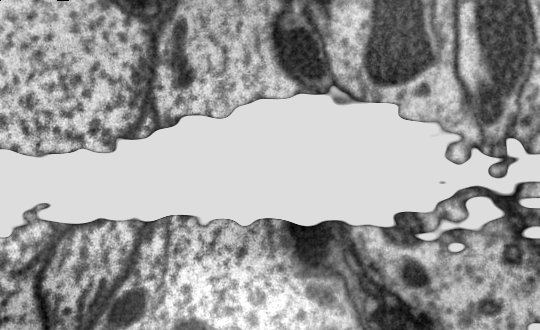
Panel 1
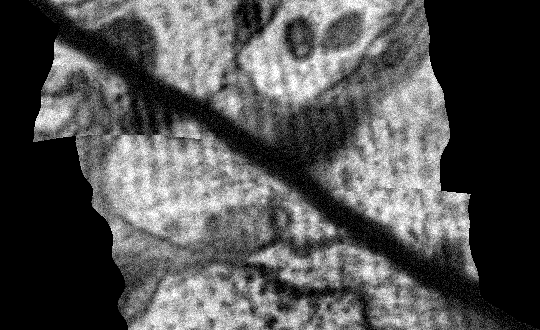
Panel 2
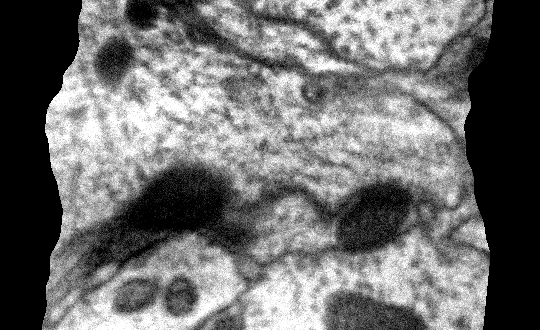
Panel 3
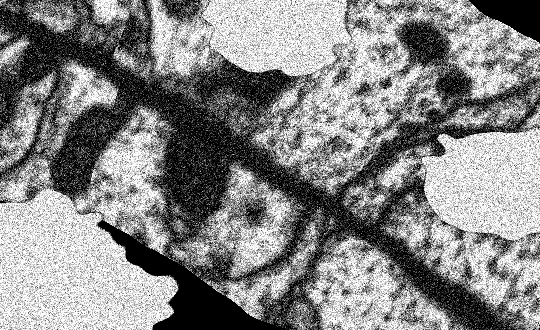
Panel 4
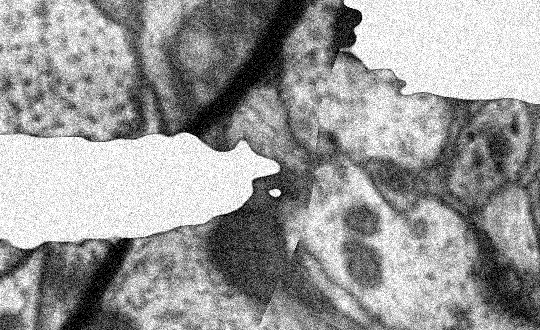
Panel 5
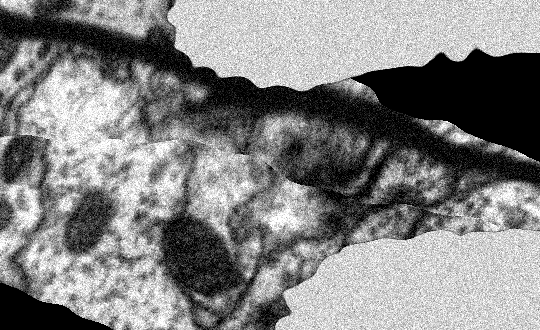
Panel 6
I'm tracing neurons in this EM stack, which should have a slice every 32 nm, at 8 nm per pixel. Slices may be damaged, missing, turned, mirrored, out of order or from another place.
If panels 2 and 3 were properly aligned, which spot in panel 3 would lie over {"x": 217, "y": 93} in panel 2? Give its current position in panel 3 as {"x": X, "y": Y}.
{"x": 268, "y": 261}

